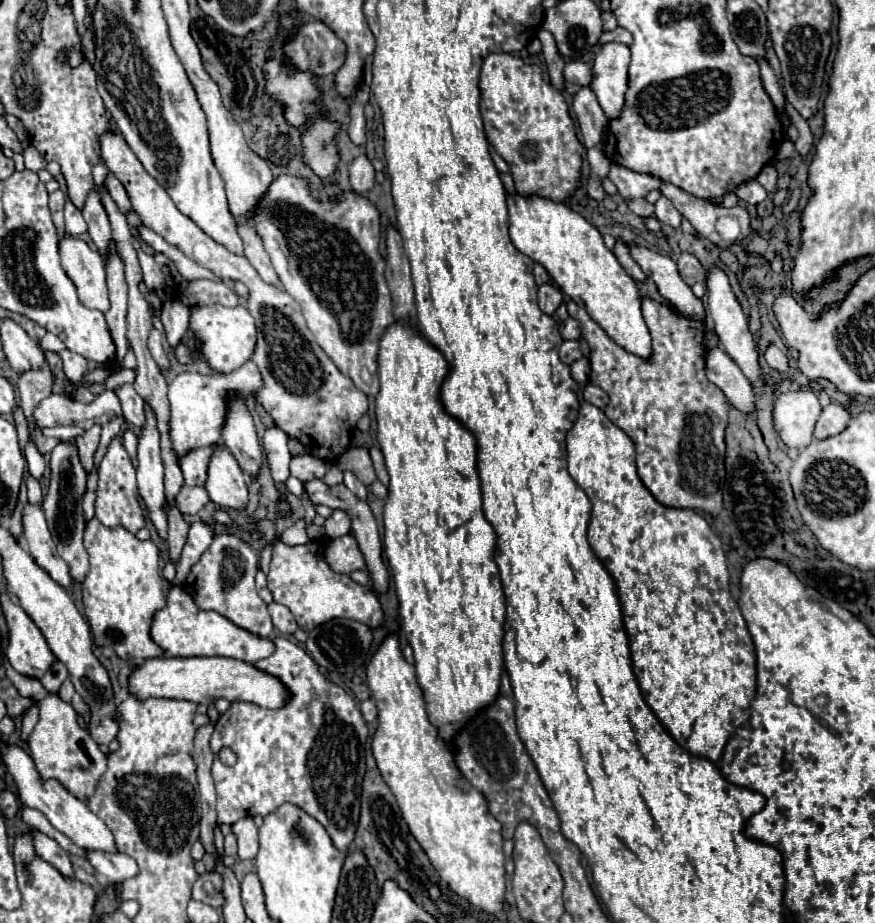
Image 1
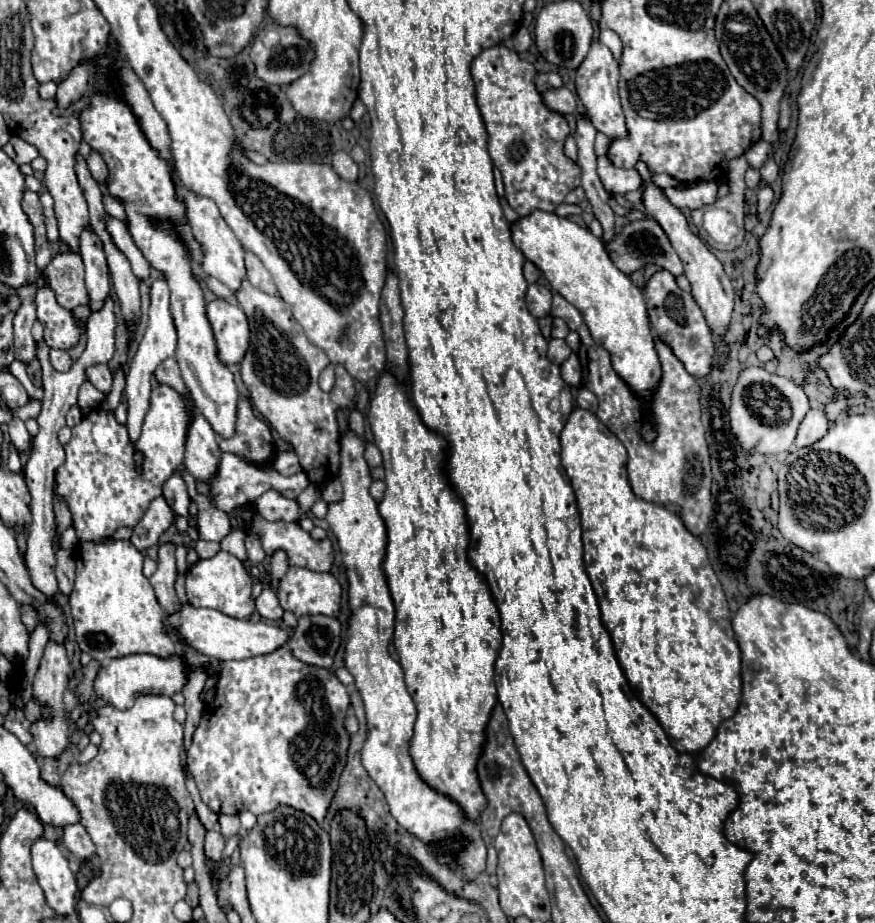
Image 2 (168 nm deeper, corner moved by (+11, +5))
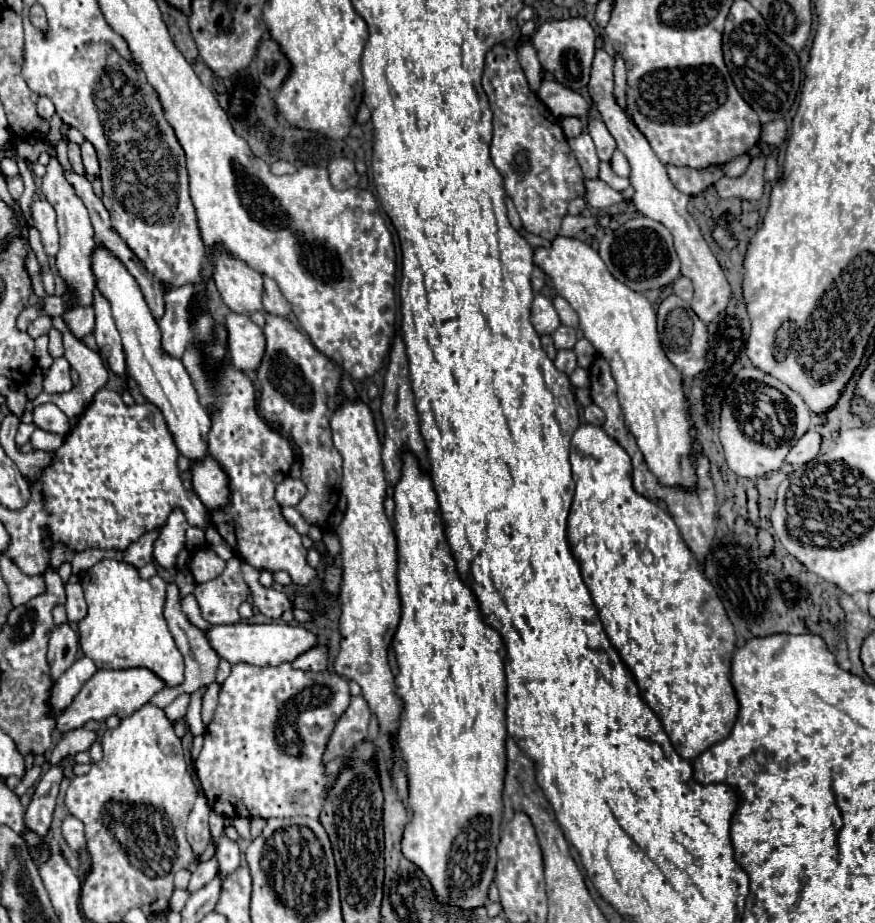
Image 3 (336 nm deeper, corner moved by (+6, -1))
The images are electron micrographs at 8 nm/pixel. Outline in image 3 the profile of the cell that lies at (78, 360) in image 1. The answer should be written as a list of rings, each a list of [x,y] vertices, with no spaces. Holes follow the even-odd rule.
[[[57,357],[45,375],[43,391],[45,393],[63,393],[63,391],[69,391],[71,387],[73,387],[71,385],[71,365],[65,357]]]

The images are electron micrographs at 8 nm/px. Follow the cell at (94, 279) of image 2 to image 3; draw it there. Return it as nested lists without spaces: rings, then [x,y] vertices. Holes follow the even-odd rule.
[[[95,289],[93,295],[95,295],[93,309],[95,309],[95,321],[97,321],[95,339],[97,339],[99,353],[107,359],[113,373],[125,377],[125,353],[123,353],[119,331],[117,331],[117,327],[113,323],[111,305],[109,305],[109,301],[103,297],[103,293],[99,289]]]

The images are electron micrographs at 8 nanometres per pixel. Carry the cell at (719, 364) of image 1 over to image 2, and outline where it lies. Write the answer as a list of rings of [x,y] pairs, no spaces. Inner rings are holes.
[[[658,271],[646,285],[646,299],[648,299],[648,315],[652,331],[656,331],[656,337],[672,349],[672,353],[682,361],[684,369],[690,375],[694,377],[708,375],[714,355],[714,337],[692,295],[676,285],[672,273]]]

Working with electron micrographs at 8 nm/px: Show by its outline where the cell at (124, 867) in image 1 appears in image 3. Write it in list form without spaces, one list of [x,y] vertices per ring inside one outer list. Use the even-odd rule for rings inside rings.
[[[69,815],[69,817],[63,821],[61,829],[63,829],[63,837],[65,837],[67,845],[69,845],[73,851],[81,851],[81,849],[87,847],[87,837],[85,837],[85,831],[83,831],[83,823],[81,823],[77,817]]]

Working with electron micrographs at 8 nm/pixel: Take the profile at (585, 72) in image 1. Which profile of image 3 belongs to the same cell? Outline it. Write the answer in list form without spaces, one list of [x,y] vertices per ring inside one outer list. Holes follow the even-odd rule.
[[[543,79],[541,87],[537,91],[539,99],[549,107],[549,111],[553,115],[571,115],[571,117],[579,117],[585,115],[589,111],[587,101],[573,89],[567,89],[565,85],[551,81],[551,79]]]

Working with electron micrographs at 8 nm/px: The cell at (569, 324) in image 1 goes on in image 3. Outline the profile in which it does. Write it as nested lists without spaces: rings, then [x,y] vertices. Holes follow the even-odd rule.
[[[561,325],[561,327],[553,333],[553,341],[555,341],[555,347],[557,347],[557,349],[573,349],[573,345],[577,343],[575,329]]]

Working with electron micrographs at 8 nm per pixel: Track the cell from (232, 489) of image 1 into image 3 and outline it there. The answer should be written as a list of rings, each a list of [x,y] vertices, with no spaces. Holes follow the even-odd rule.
[[[99,243],[93,251],[93,273],[97,277],[99,291],[111,303],[113,319],[115,319],[117,331],[123,339],[129,375],[133,375],[133,379],[139,383],[141,393],[151,403],[161,407],[179,453],[183,457],[187,457],[191,463],[197,459],[203,461],[207,457],[207,435],[209,435],[209,427],[211,427],[211,415],[201,405],[197,389],[195,389],[185,365],[181,363],[181,359],[173,359],[161,351],[161,331],[141,295],[137,281],[125,269],[125,265]]]

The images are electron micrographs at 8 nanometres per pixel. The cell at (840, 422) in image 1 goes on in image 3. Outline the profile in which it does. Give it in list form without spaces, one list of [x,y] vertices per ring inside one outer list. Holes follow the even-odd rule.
[[[807,431],[789,451],[787,455],[787,461],[791,465],[801,465],[801,463],[809,463],[811,459],[815,459],[819,455],[819,449],[821,449],[821,435],[817,431]]]

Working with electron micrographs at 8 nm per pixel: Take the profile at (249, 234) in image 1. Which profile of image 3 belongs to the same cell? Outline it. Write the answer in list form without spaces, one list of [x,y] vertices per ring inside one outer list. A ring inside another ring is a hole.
[[[263,275],[263,309],[275,315],[283,315],[283,317],[287,317],[291,311],[279,285],[267,275]]]

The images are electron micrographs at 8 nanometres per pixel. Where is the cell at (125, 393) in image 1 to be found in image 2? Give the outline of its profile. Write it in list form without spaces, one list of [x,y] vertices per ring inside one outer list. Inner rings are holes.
[[[92,365],[86,369],[86,379],[102,393],[110,393],[112,389],[112,373],[108,365]]]

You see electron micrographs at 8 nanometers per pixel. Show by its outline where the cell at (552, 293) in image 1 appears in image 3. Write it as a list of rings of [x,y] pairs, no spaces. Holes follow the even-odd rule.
[[[537,293],[533,299],[533,309],[531,309],[531,323],[535,327],[535,331],[539,335],[545,333],[553,333],[559,327],[559,317],[557,311],[551,303],[551,299],[547,299],[545,295]]]

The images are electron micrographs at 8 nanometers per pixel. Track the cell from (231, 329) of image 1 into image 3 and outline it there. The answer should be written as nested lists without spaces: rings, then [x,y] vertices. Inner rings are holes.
[[[229,313],[223,325],[227,331],[231,365],[241,371],[257,369],[257,363],[261,361],[261,355],[265,351],[265,337],[261,327],[257,327],[247,315],[239,313]]]

